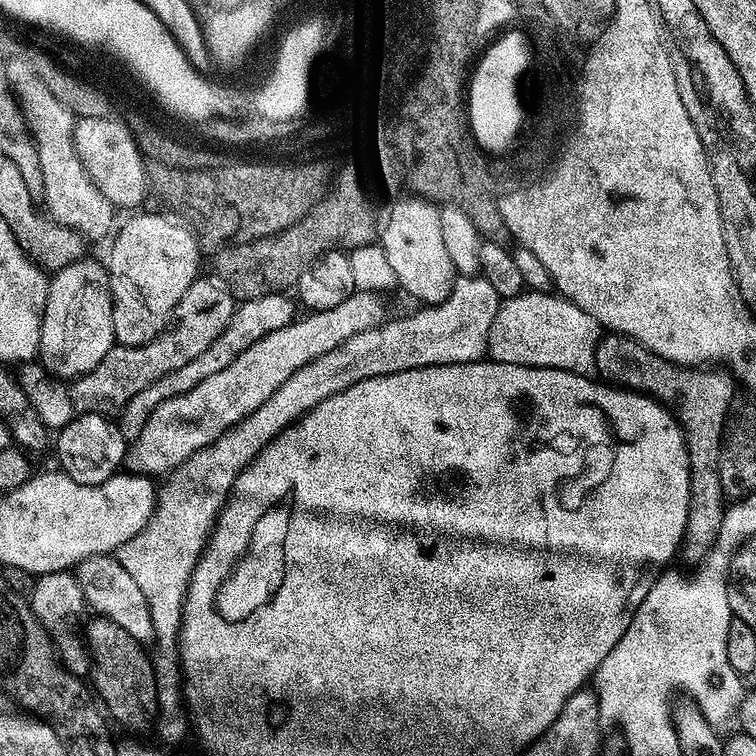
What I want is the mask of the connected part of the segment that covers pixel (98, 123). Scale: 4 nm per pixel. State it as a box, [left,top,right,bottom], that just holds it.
[72,116,148,209]

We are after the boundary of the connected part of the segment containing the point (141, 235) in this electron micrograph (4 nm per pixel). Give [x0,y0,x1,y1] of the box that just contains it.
[106,216,200,347]

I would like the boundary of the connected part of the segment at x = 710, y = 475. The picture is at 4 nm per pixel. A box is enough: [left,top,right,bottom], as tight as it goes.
[596,334,737,561]

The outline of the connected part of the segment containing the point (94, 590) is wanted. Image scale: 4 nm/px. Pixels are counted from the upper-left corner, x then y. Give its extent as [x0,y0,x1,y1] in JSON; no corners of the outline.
[74,555,153,642]

